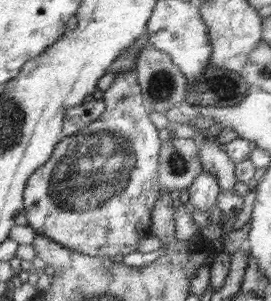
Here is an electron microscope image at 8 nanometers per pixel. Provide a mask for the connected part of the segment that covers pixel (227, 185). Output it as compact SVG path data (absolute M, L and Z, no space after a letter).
M197 139L196 145L200 149L200 158L204 171L214 174L218 180L220 191L232 190L237 179L235 176L235 163L228 158L224 146L217 140Z

